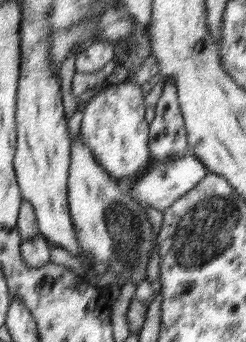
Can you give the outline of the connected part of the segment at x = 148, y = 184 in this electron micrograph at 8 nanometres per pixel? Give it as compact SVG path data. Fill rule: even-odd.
M195 155L173 161L161 161L152 166L139 180L134 181L128 195L143 209L152 206L162 213L184 194L187 194L207 173L207 167Z

